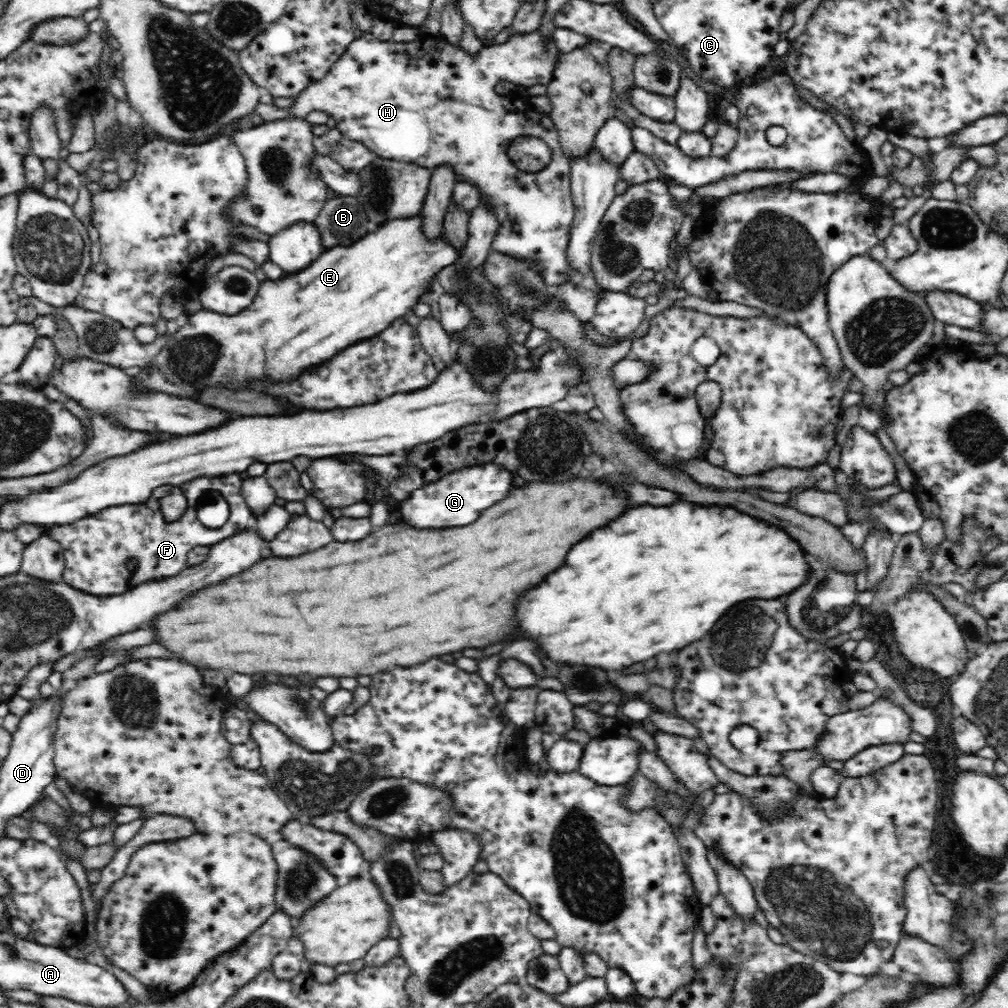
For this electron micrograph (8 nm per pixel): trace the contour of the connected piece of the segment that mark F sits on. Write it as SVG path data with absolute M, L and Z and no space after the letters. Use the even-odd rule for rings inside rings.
M239 474L224 477L199 477L180 484L181 491L187 500L187 509L178 520L168 522L160 511L160 500L168 496L174 486L166 483L152 490L144 504L122 503L100 509L97 513L86 515L84 518L64 523L63 525L52 525L50 537L61 544L62 553L65 558L65 567L62 582L70 586L88 592L88 594L100 594L100 596L112 596L112 594L124 594L132 590L132 586L140 586L142 582L160 580L174 576L182 572L186 566L187 556L195 546L212 546L230 535L239 533L240 530L256 530L257 517L251 511L241 493L242 479ZM136 560L137 567L128 569L128 562Z

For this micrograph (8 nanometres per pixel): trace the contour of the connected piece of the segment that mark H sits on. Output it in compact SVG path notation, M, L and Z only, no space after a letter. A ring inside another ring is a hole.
M370 31L362 32L356 37L341 54L341 57L332 65L332 68L321 78L319 81L307 86L297 98L294 100L294 104L289 108L289 114L291 118L305 118L305 116L312 112L312 110L322 110L326 112L334 124L336 129L346 138L354 141L360 141L368 147L370 152L387 159L398 159L398 161L404 161L409 163L418 163L428 169L433 170L434 167L443 164L450 164L454 171L456 171L456 182L458 181L470 181L470 183L476 185L480 189L480 201L486 201L490 211L496 215L501 224L496 231L493 243L491 244L491 250L500 251L500 253L508 253L514 255L514 257L522 258L539 258L540 260L540 275L544 278L544 281L552 285L560 285L562 283L568 283L568 272L570 272L570 259L568 259L568 244L570 241L571 226L575 215L573 198L571 195L570 184L570 169L569 160L559 141L559 131L556 129L553 120L550 115L540 114L534 110L534 107L524 100L517 98L516 96L500 95L494 91L494 86L500 80L508 80L512 84L519 84L520 88L529 87L533 84L549 82L552 76L552 70L555 66L556 58L560 54L560 50L553 43L552 38L545 38L537 31L532 31L524 34L510 35L509 39L504 43L497 45L489 45L483 47L483 49L472 56L468 54L460 46L452 46L441 36L421 36L418 35L412 42L394 42L380 41ZM520 137L535 137L544 140L545 144L549 146L551 150L551 161L548 162L543 169L539 171L521 171L512 162L510 155L507 154L508 146Z

